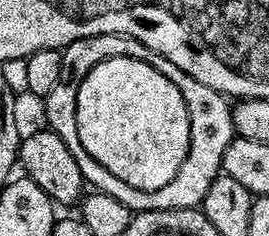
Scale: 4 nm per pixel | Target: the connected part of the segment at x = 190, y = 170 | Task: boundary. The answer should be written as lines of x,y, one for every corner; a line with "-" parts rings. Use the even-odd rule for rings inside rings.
94,35
78,39
68,47
62,48
62,53
61,78
57,80
53,93
47,95
42,107
44,106
43,111
47,114
46,126
53,133
57,133
57,137
61,137
61,141
65,141
65,145
69,145
69,153
73,153
73,161
77,161
77,169
81,169
84,184
90,185
96,191
109,193
109,197
117,197
117,201
121,201
121,205
131,208
135,213
198,208
202,205
205,201
205,193
209,193
209,185
213,185
215,178
222,172
225,149
231,144
231,140
236,138
235,123
231,120
231,107
228,100
219,92
201,85
201,81
197,81
193,77
183,79
183,71
177,69
177,65
173,65
173,61
165,61
165,57
161,57
161,53
153,53
153,49
141,45
141,41
126,39
123,35
-
115,57
143,59
153,69
157,69
158,73
167,77
180,90
192,124
199,125
203,115
207,115
203,119
203,131
192,130
188,153
182,161
181,167
177,169
176,176
161,189
142,191
121,181
119,177
115,177
113,173
105,169
100,161
94,160
85,151
77,135
75,114
77,113
77,95
78,90
81,89
81,83
94,66
99,65
107,58

